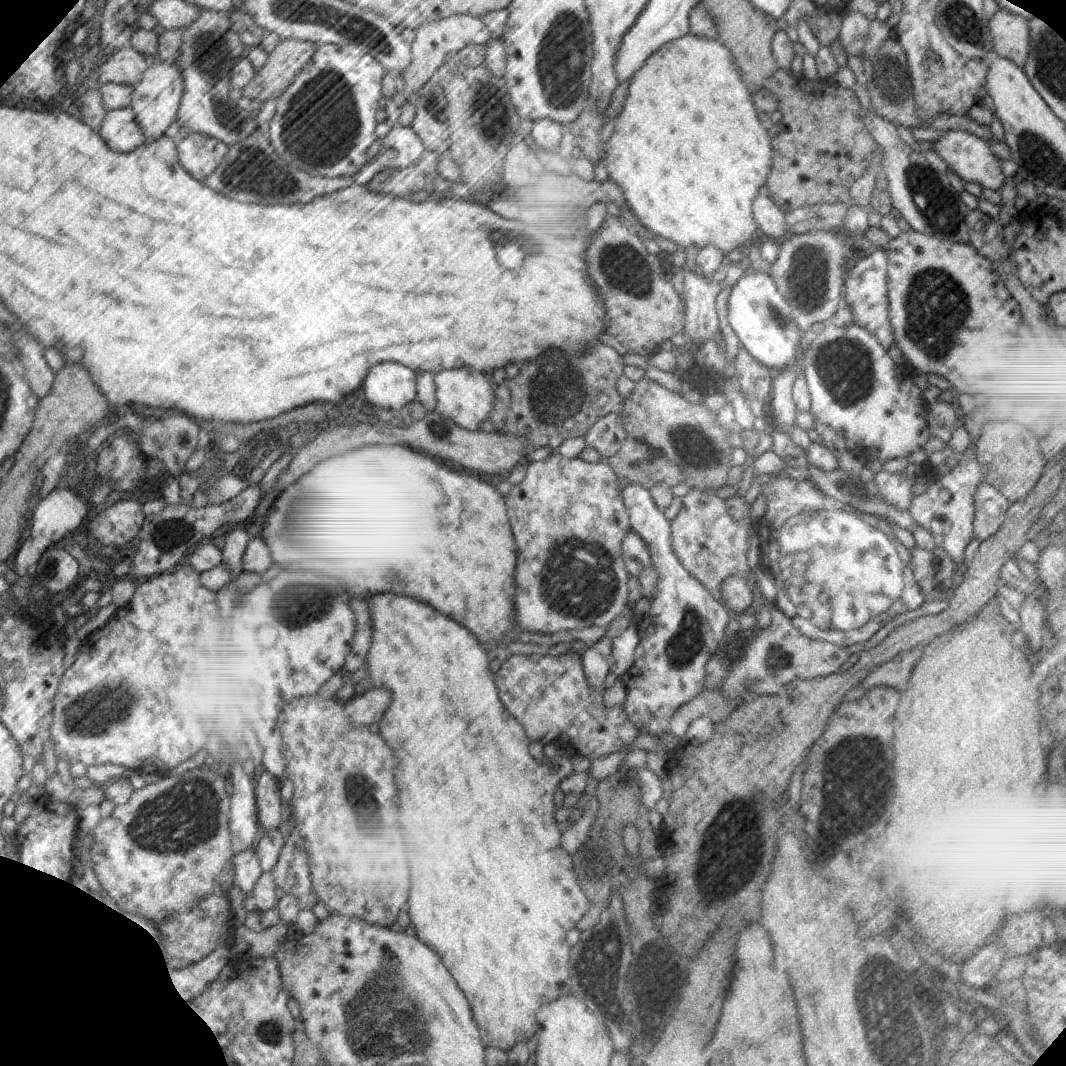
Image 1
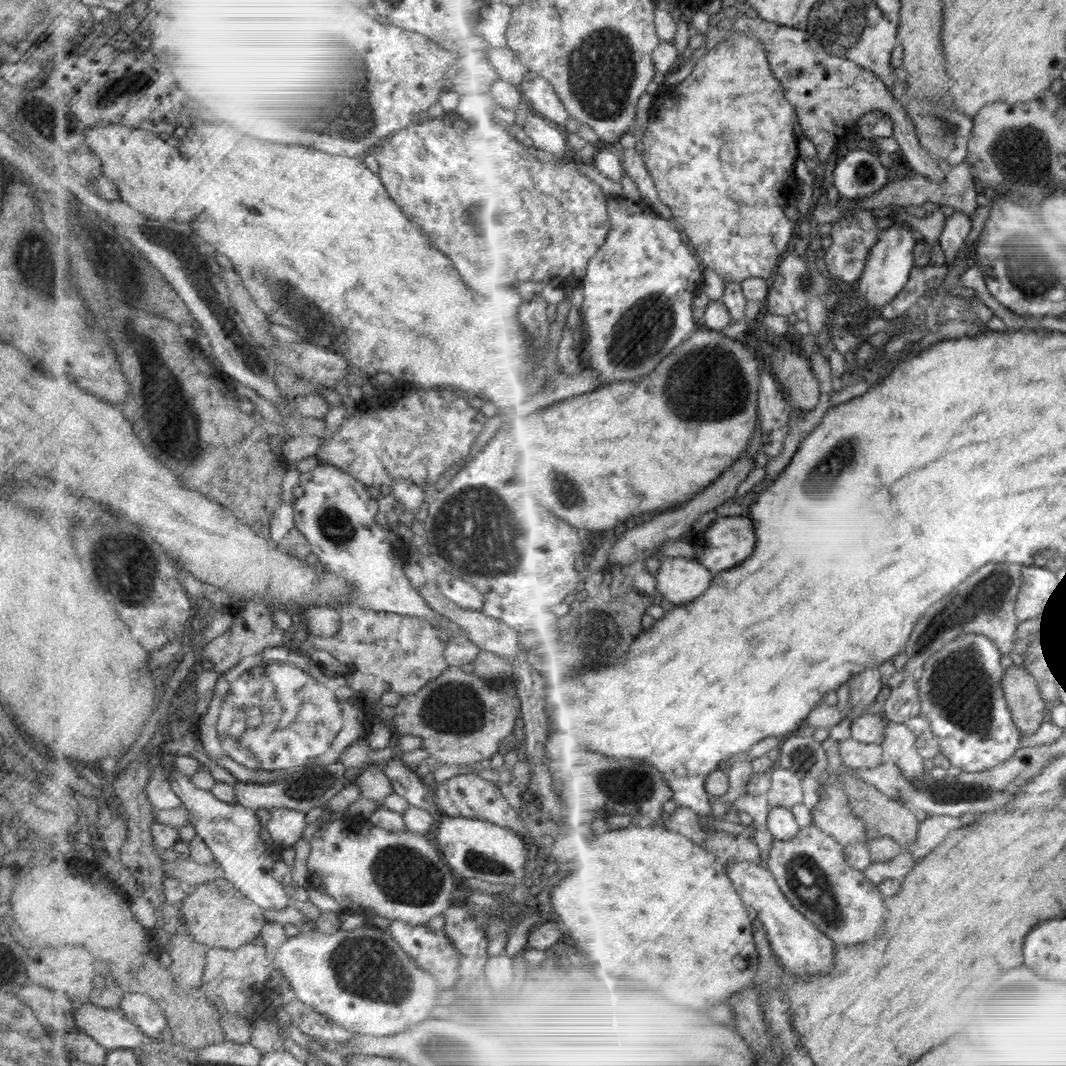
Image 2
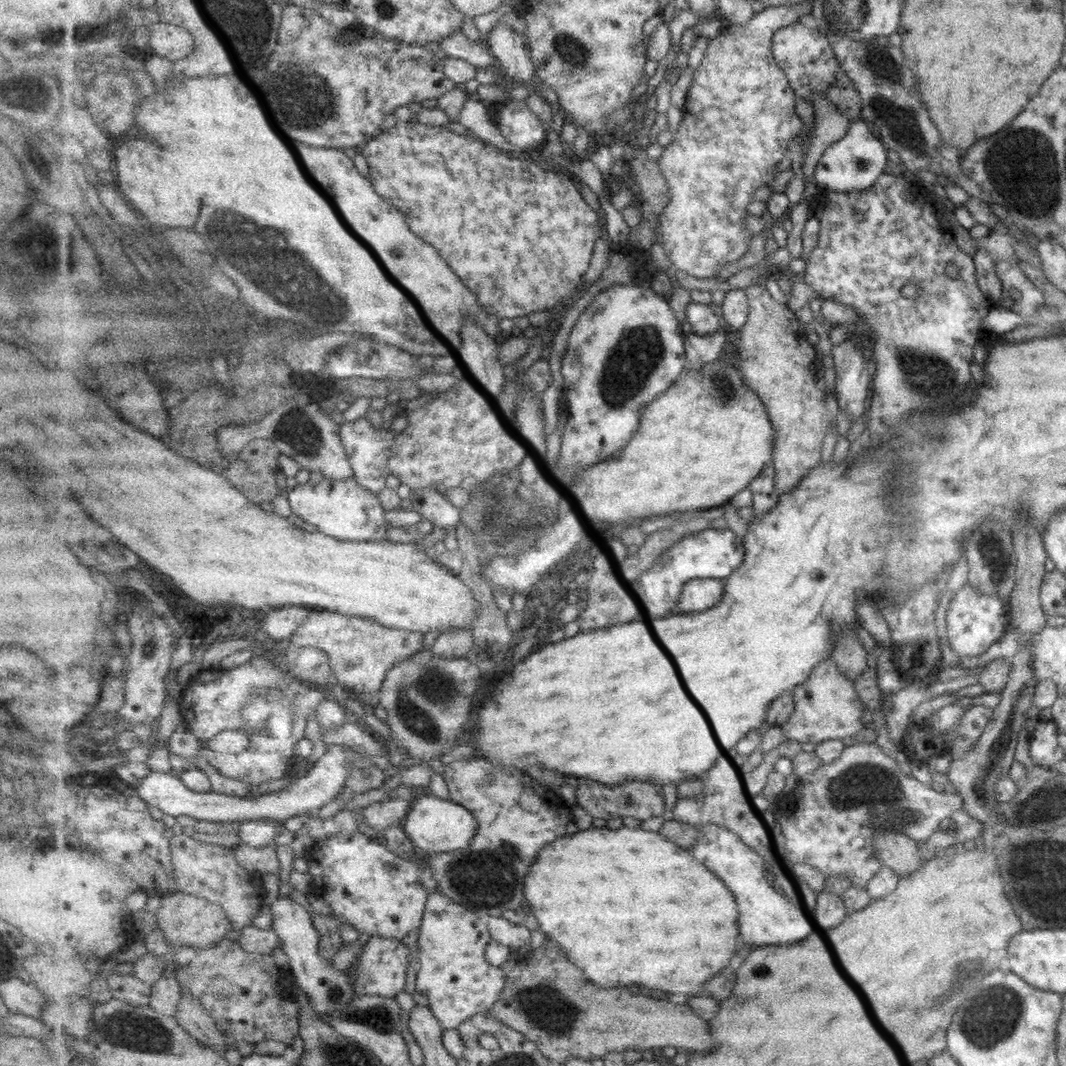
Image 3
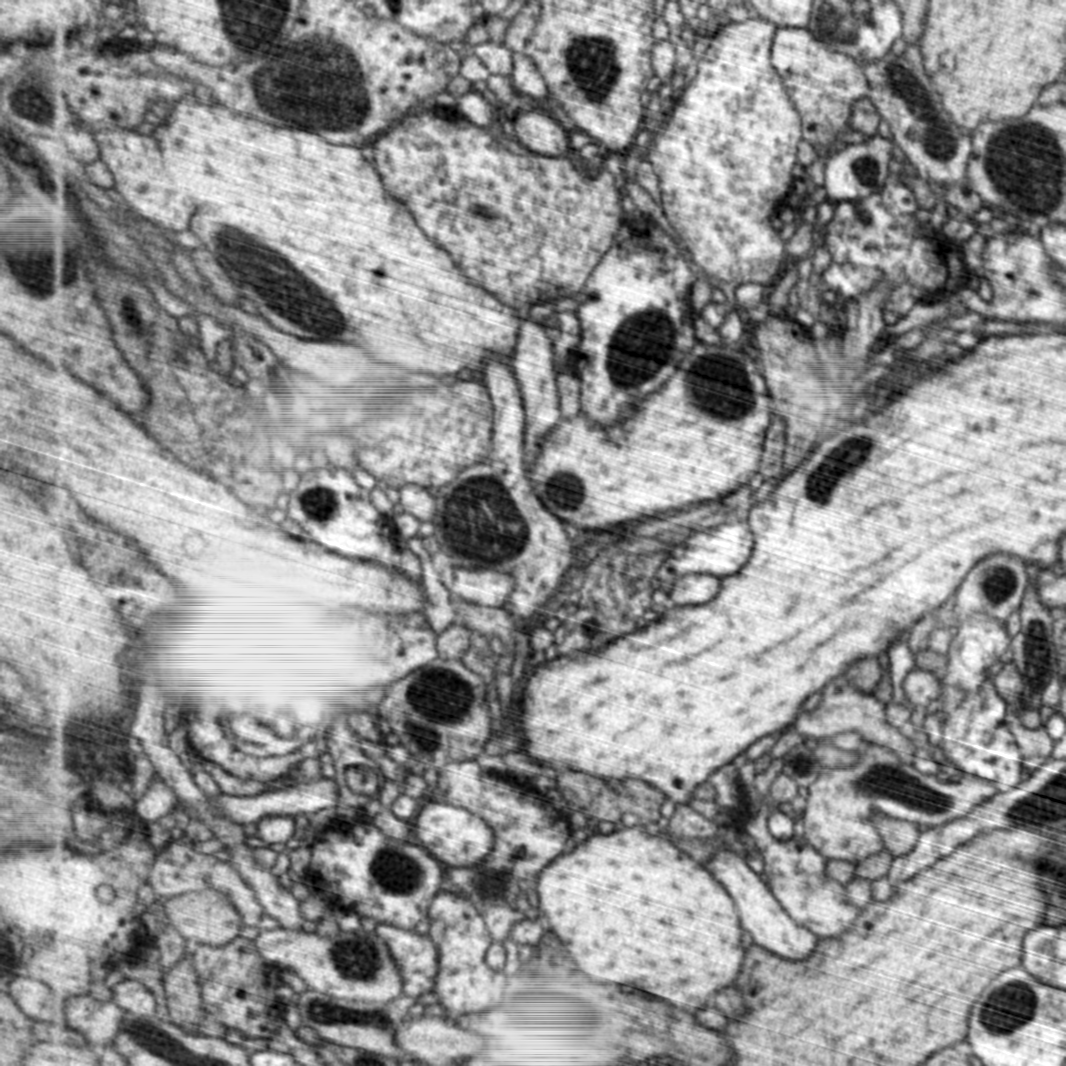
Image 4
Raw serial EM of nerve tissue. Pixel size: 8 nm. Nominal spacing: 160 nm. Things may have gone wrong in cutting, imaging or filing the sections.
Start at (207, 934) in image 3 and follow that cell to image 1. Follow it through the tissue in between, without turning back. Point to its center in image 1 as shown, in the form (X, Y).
(1009, 454)

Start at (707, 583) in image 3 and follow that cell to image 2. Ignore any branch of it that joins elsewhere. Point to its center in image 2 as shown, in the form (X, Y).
(680, 580)

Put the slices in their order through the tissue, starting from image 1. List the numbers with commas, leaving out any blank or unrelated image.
1, 2, 4, 3

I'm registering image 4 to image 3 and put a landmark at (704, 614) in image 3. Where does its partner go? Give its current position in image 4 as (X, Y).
(715, 607)

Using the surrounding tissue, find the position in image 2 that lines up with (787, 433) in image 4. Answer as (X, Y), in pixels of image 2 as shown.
(786, 426)

